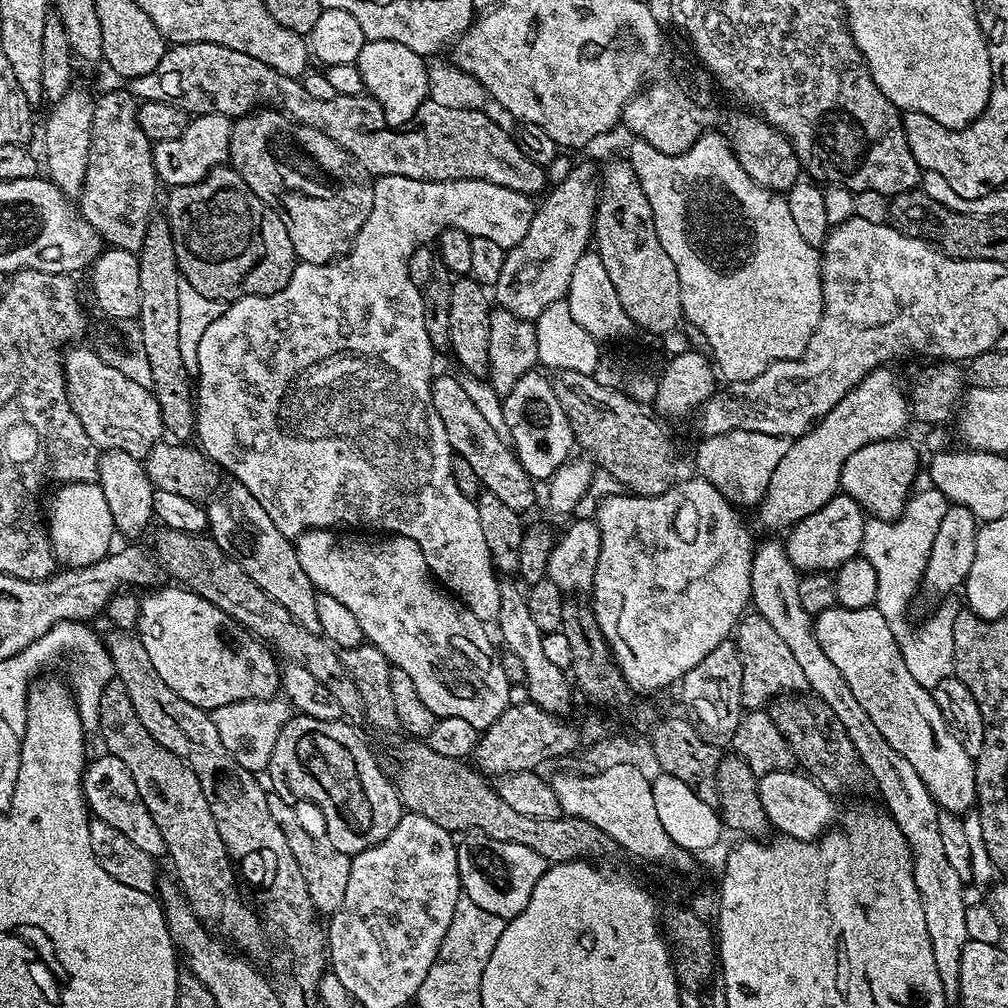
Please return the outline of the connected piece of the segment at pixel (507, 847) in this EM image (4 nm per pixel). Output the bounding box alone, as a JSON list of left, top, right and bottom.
[456,834,540,922]

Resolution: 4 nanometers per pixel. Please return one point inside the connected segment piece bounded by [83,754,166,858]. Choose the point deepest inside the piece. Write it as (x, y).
(109, 789)

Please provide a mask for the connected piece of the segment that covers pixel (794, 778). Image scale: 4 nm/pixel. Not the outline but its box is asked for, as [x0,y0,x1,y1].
[756,770,837,840]

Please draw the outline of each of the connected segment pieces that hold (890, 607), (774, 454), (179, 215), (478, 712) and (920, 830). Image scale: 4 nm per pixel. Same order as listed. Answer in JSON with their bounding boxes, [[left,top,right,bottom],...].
[[861,517,957,689],[696,431,789,505],[166,166,298,302],[295,528,510,730],[750,539,970,1002]]

